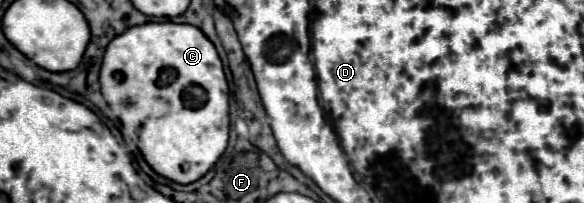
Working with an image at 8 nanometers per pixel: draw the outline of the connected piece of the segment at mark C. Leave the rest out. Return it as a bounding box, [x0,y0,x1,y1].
[100,21,230,185]

